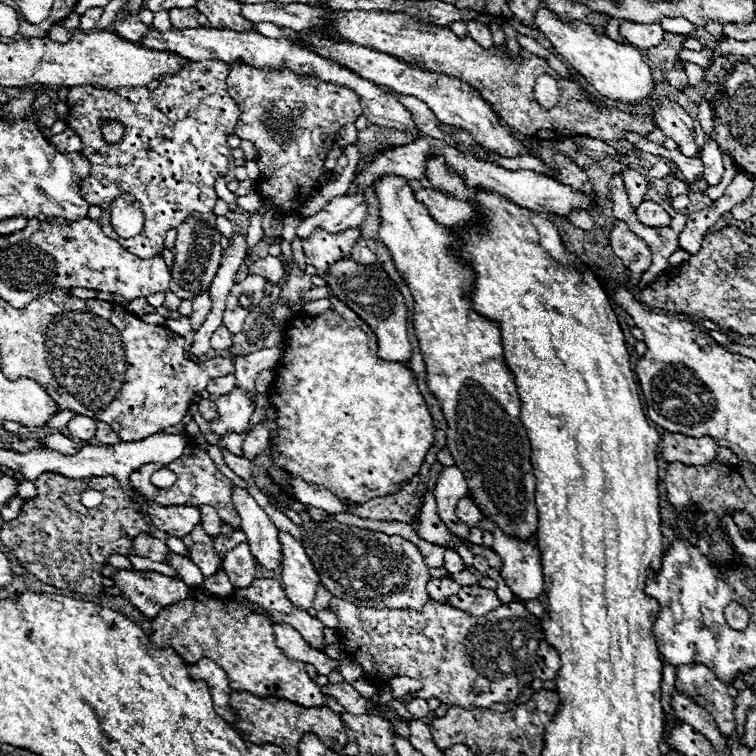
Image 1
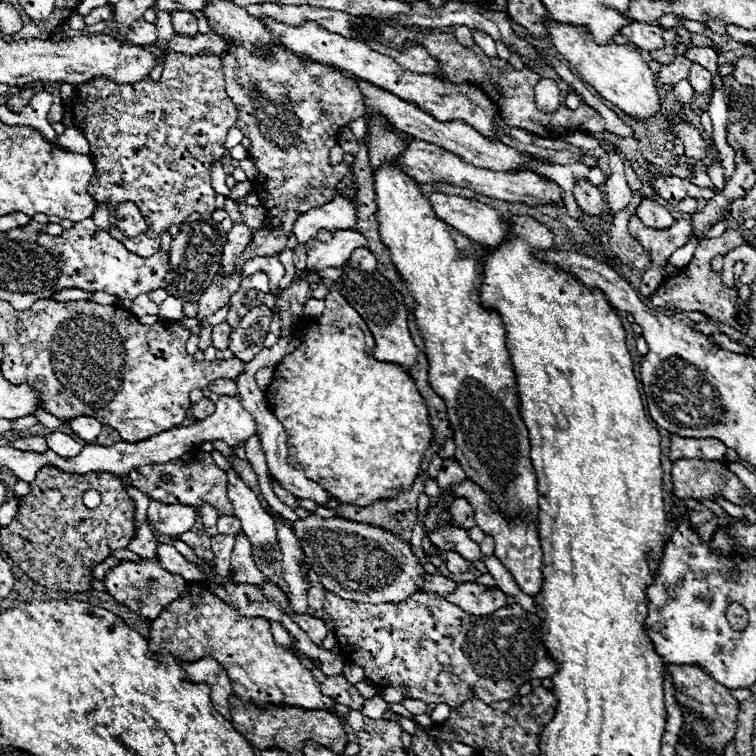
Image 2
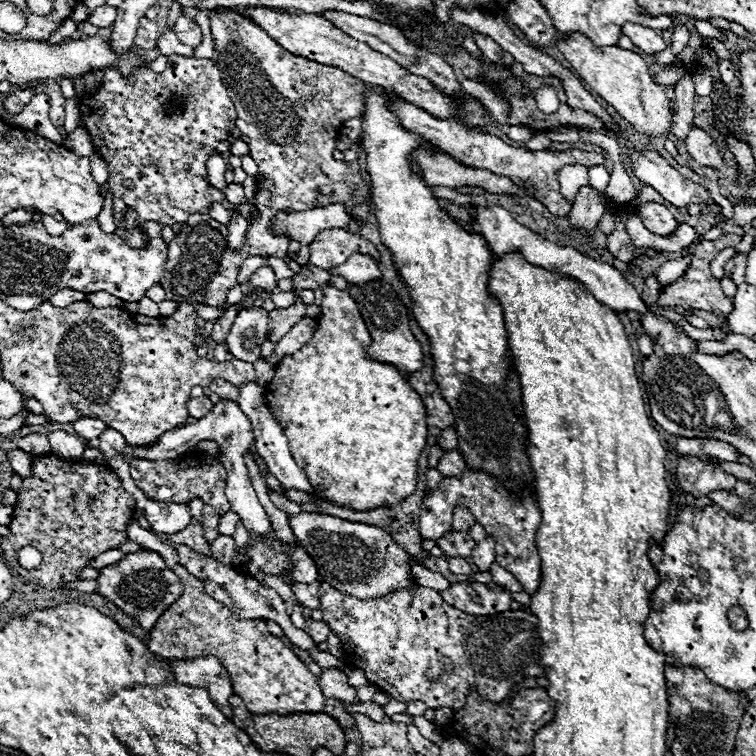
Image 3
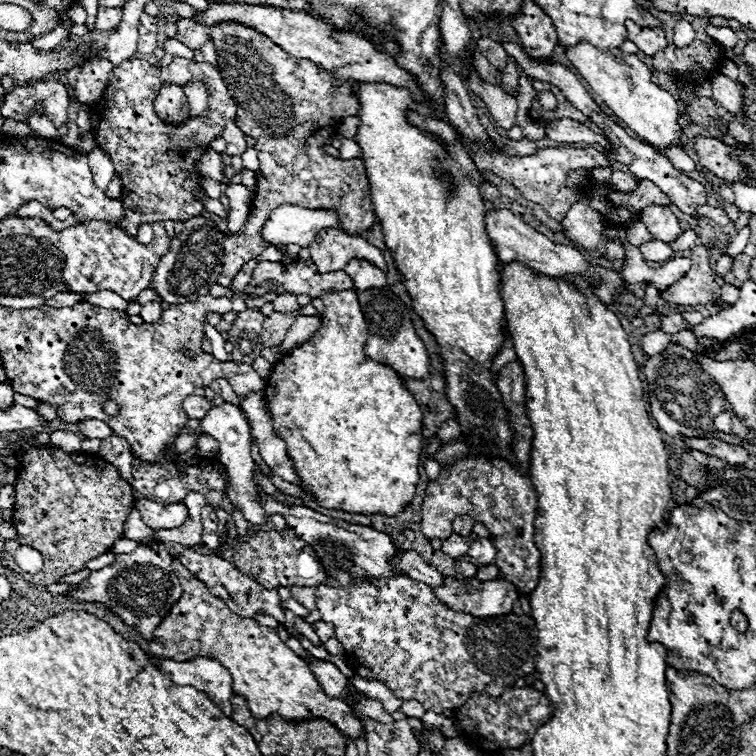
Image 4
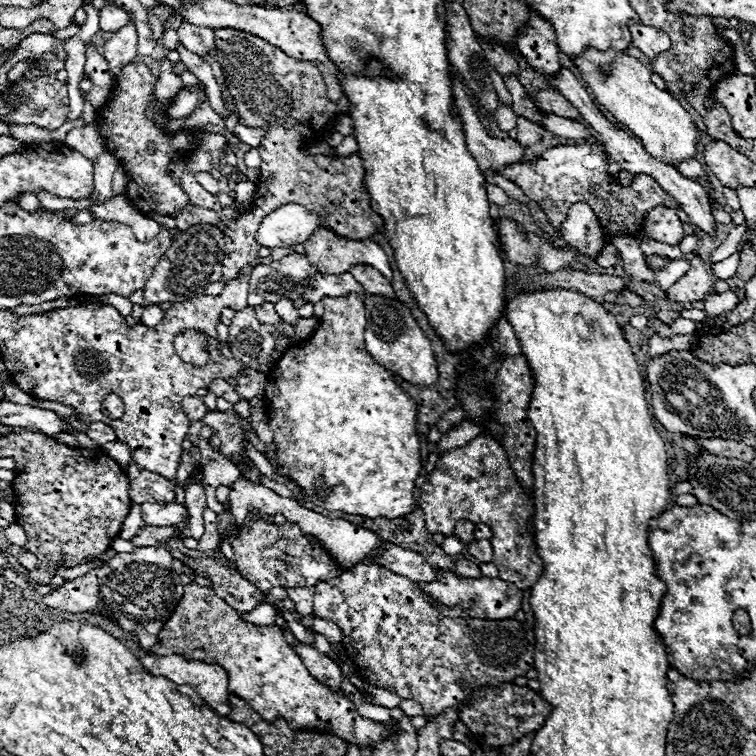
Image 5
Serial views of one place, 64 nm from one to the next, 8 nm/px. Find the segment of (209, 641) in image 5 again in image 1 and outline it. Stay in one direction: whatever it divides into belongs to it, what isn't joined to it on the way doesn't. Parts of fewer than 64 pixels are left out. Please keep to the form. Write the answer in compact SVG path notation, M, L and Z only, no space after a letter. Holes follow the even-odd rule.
M190 588L188 596L176 604L166 606L158 616L152 620L151 631L149 633L150 641L158 648L172 648L176 654L180 654L180 658L188 664L194 664L202 658L210 658L216 664L220 664L224 668L224 672L228 674L230 680L230 688L238 690L238 692L250 692L252 696L258 698L282 698L294 704L300 704L304 708L318 708L318 706L326 706L326 696L320 692L320 686L308 676L308 672L304 670L304 662L298 660L290 660L278 646L274 640L274 632L272 632L272 622L268 616L260 616L260 614L252 614L248 612L242 604L230 600L230 598L220 598L214 594L208 594L204 588Z

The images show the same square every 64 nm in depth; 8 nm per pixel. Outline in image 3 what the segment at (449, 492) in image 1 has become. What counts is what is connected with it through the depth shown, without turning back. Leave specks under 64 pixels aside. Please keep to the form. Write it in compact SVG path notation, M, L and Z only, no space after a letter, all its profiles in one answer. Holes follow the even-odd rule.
M458 448L454 450L446 450L438 462L438 470L442 472L442 476L456 476L466 468L462 454L458 452Z

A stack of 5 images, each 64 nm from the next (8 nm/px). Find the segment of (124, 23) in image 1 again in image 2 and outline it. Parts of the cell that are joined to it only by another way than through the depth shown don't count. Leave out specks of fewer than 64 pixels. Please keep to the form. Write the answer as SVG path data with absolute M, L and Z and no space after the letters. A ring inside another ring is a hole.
M144 18L140 20L140 22L136 22L134 24L134 28L132 28L132 32L128 34L128 38L130 38L130 42L132 44L136 44L136 46L142 46L142 48L148 48L148 46L152 46L154 42L156 42L156 24L150 24L150 22L146 22Z

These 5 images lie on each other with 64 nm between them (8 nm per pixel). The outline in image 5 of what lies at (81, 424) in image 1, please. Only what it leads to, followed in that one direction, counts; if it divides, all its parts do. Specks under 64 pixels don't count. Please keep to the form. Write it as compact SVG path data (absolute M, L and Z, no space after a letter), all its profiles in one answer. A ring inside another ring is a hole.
M90 422L88 428L86 428L86 434L88 434L92 440L96 440L98 444L108 444L108 442L118 440L114 428L110 428L110 426L104 424L104 422Z

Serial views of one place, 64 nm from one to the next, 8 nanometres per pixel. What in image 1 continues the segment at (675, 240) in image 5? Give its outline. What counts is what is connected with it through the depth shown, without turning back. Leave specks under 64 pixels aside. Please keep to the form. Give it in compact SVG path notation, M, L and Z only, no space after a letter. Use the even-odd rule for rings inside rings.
M644 200L638 208L636 208L636 216L642 224L650 224L650 226L668 226L672 222L672 218L668 216L668 212L652 202L652 200Z

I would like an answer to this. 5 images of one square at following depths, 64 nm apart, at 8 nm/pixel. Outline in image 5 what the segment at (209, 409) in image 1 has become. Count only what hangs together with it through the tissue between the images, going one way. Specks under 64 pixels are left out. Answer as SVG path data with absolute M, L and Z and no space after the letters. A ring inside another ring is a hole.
M186 396L184 400L182 400L182 410L184 410L184 414L188 416L188 420L202 420L204 418L204 412L208 410L206 406L204 406L204 402L202 402L202 398L198 398L198 396Z

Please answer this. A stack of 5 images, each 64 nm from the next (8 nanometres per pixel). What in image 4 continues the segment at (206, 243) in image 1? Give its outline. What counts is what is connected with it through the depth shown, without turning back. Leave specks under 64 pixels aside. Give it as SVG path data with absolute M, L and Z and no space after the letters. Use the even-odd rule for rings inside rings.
M194 216L184 222L184 230L172 238L168 254L160 258L160 264L152 274L150 288L158 292L162 302L168 304L192 302L198 296L208 294L208 286L212 286L220 276L220 256L222 256L220 240L224 240L224 234L216 228L212 220Z

